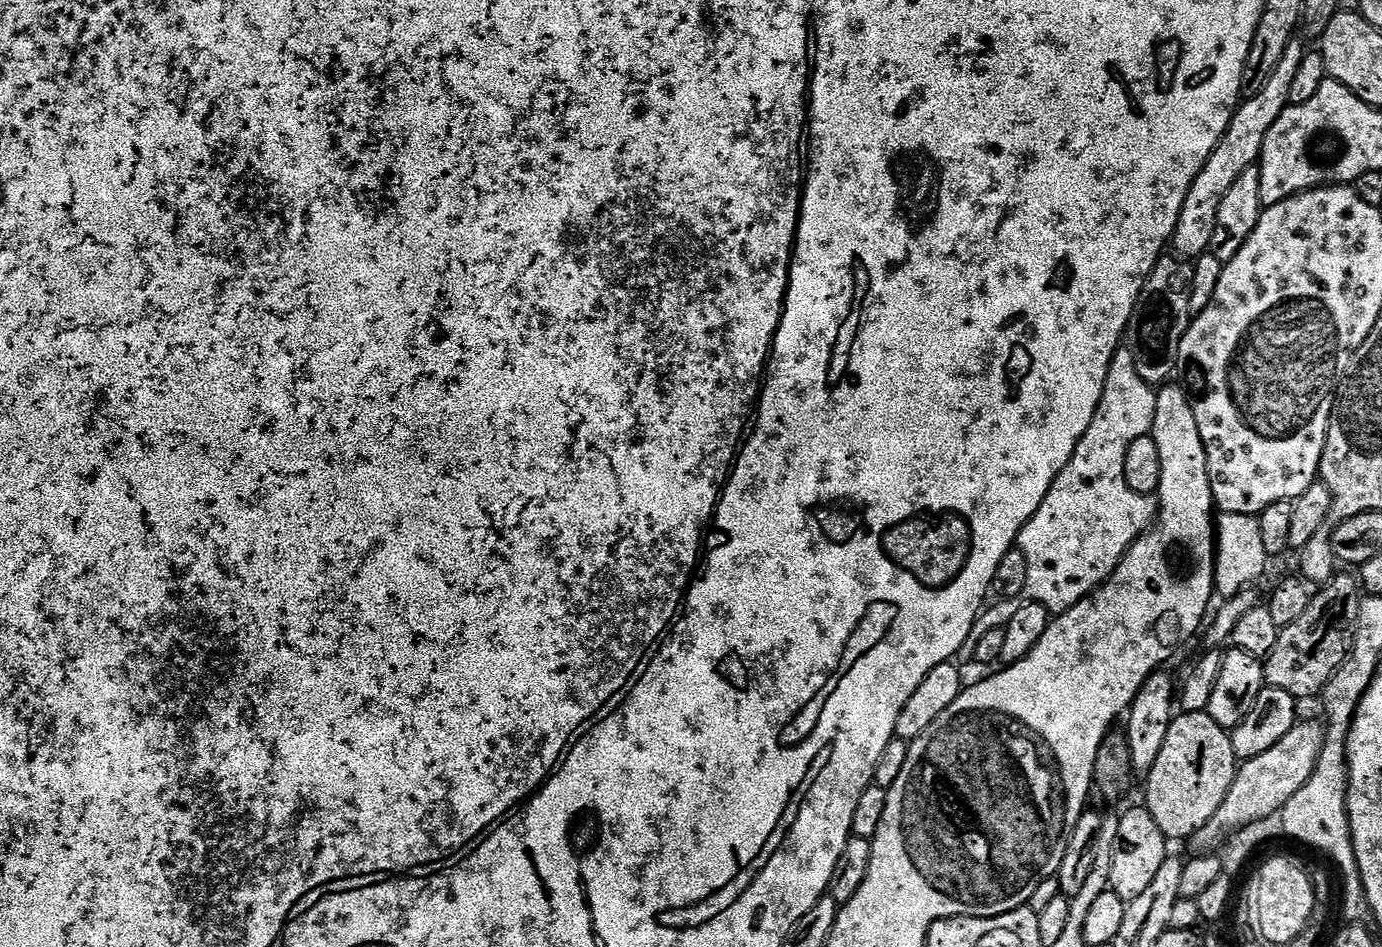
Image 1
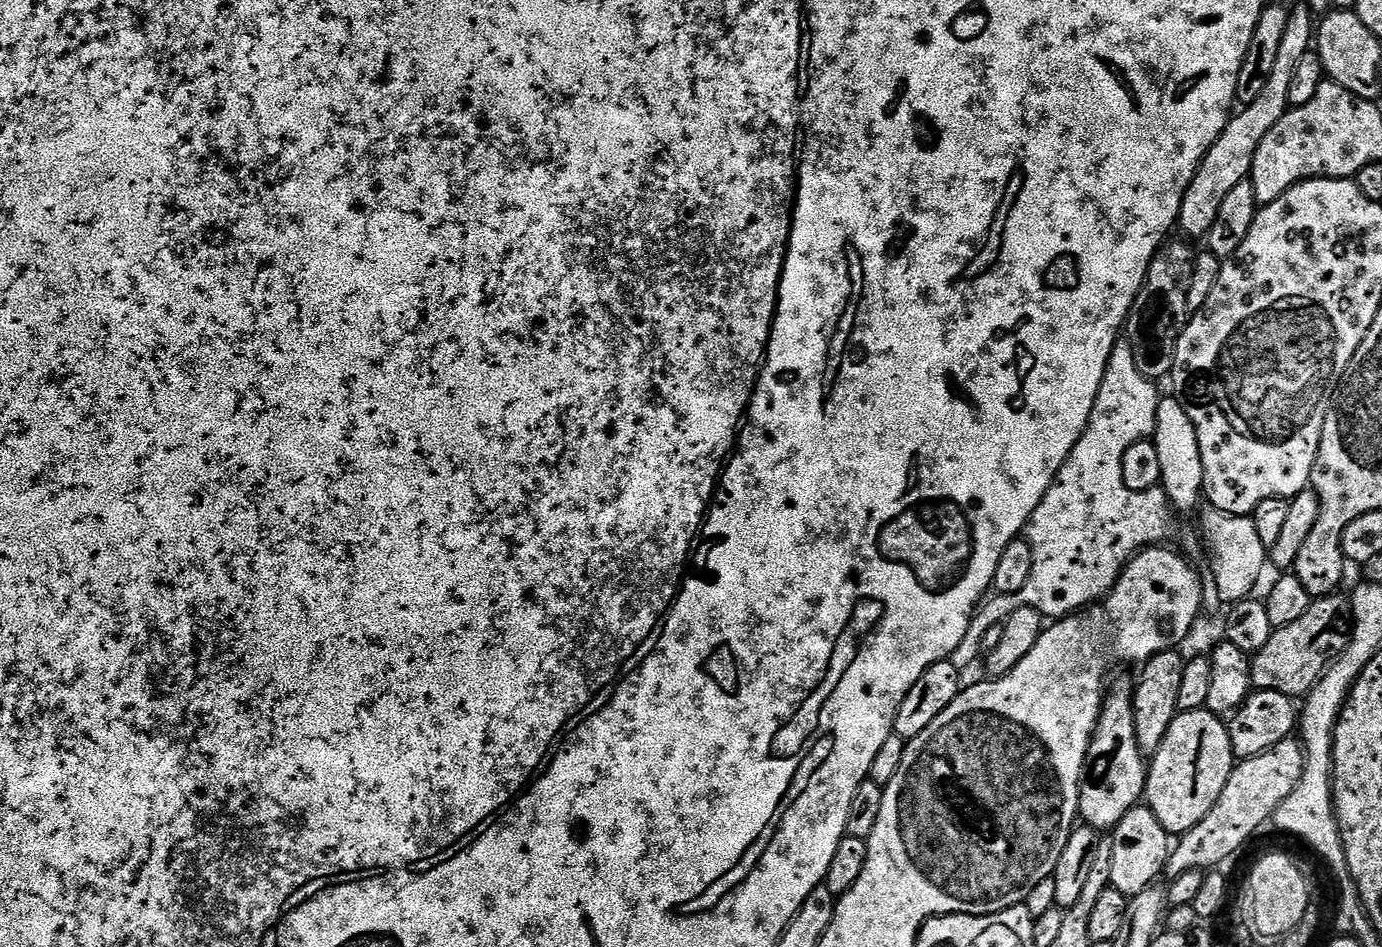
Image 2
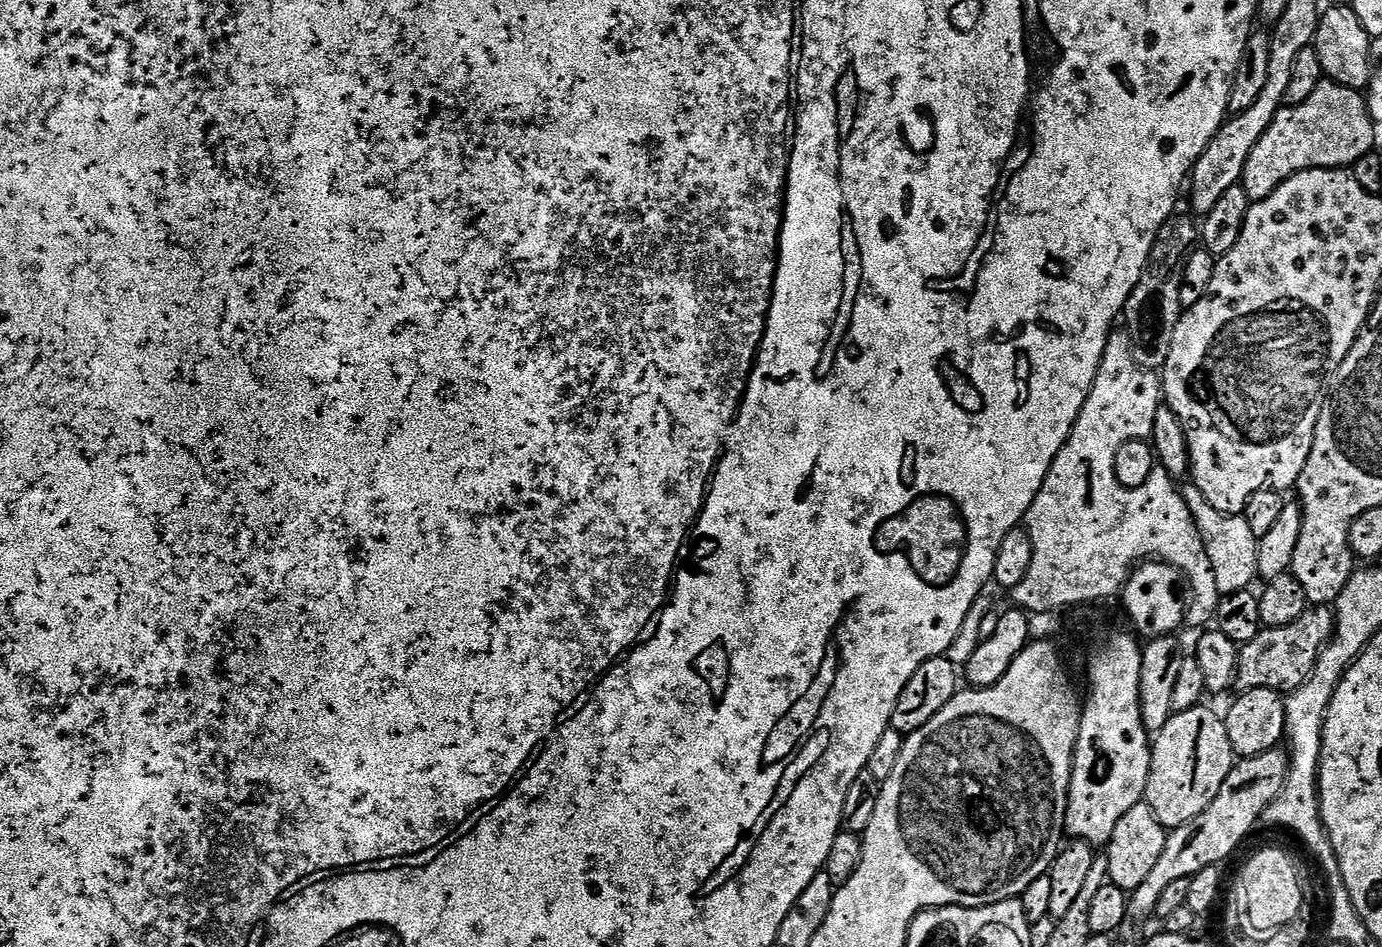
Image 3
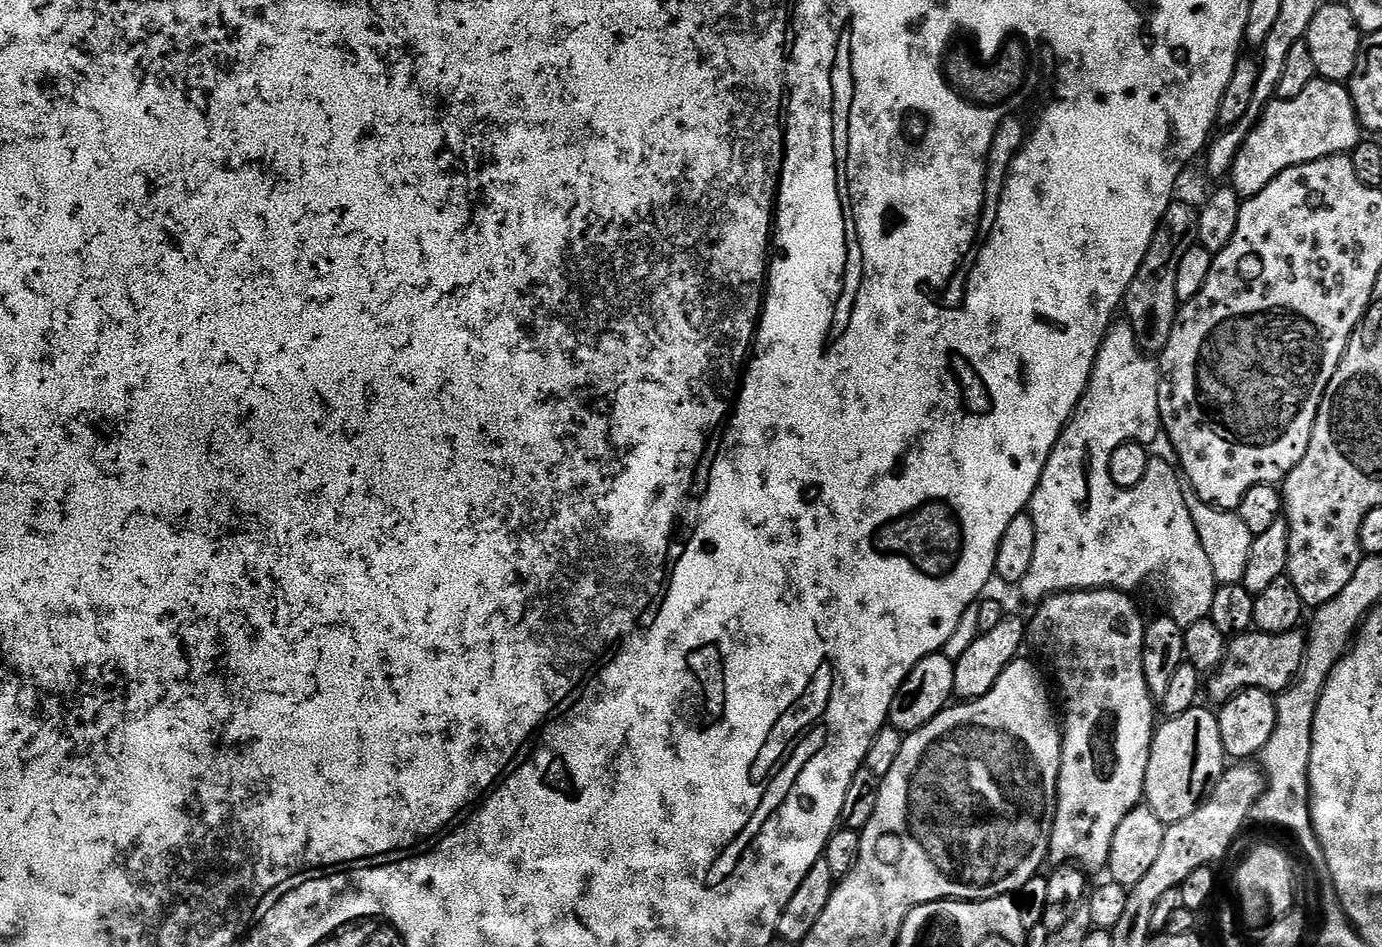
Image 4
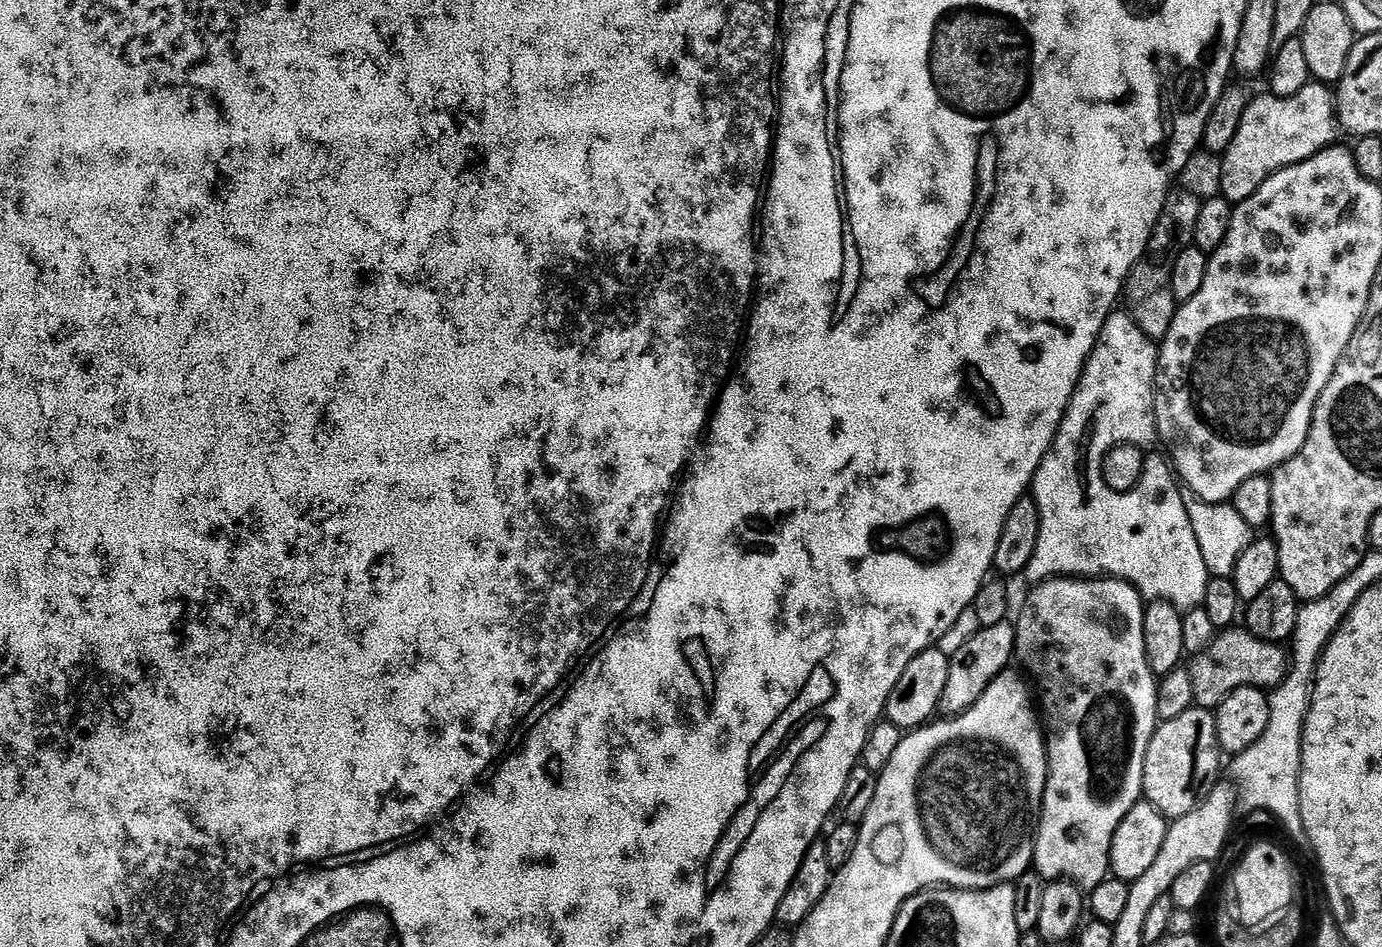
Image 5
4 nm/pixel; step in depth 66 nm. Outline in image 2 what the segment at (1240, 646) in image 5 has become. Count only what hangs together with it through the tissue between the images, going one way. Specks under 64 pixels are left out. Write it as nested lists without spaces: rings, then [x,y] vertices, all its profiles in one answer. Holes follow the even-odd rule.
[[[1340,595],[1313,599],[1302,618],[1270,634],[1270,642],[1251,657],[1253,689],[1278,690],[1293,698],[1307,696],[1329,664],[1344,653],[1352,635],[1352,601],[1347,595]]]

